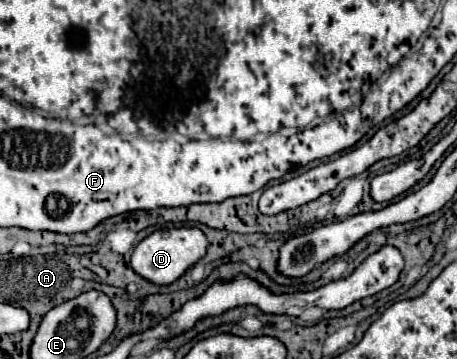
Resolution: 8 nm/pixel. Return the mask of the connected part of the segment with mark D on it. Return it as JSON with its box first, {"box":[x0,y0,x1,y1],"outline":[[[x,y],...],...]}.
{"box":[131,228,207,286],"outline":[[[199,228],[155,230],[135,246],[131,256],[131,266],[145,280],[157,286],[167,286],[173,284],[179,276],[183,276],[189,266],[199,262],[205,256],[205,252],[207,252],[207,238]]]}

